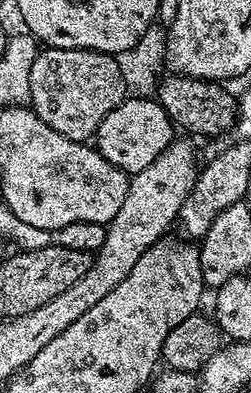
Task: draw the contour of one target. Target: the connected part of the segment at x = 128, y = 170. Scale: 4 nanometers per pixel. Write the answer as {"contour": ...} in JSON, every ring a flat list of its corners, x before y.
{"contour":[[130,95,104,115,96,134,96,148,100,156,108,159,108,163,127,175,133,175,144,171,144,167,155,161,175,137,176,126,157,100]]}

